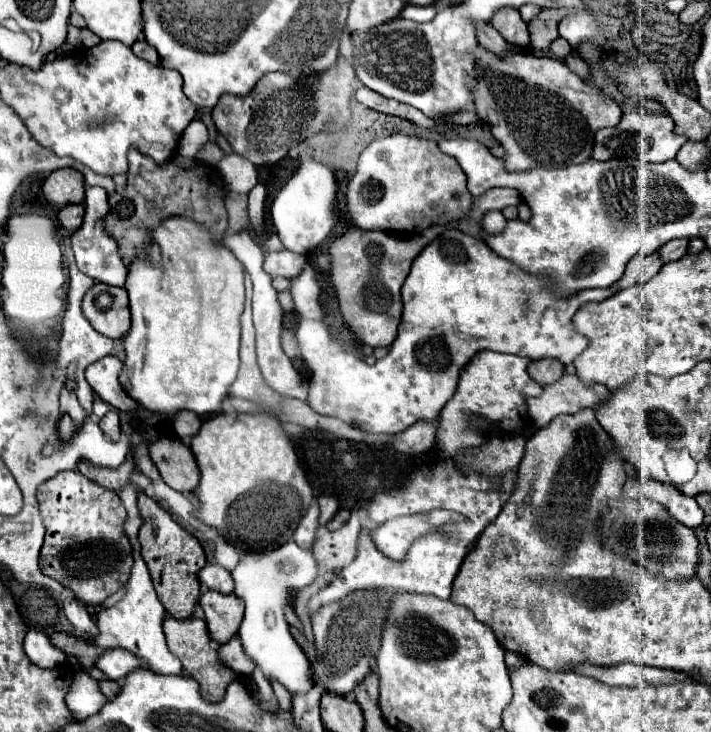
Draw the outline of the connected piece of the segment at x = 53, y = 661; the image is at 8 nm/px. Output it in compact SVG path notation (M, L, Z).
M30 630L24 640L24 652L28 658L40 668L54 668L66 662L66 654L62 654L54 644L50 644L50 636L38 630Z

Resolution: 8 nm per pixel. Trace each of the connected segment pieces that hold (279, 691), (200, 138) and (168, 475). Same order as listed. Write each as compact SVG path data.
M272 680L272 688L274 688L276 698L280 702L280 710L290 710L292 708L292 696L290 696L290 692L280 682L276 682L276 680Z
M194 120L182 134L180 140L180 148L178 154L186 156L186 158L196 158L196 154L200 152L200 148L204 148L204 144L208 142L208 128L202 124L202 120Z
M160 438L150 444L150 456L162 480L170 488L180 492L194 492L194 486L198 486L200 480L200 470L188 446L184 446L180 440Z

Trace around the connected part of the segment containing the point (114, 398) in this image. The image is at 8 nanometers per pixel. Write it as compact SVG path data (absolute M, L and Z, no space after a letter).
M104 356L98 362L90 364L90 368L86 368L86 380L104 402L112 404L118 410L130 412L138 408L138 402L130 398L118 382L122 368L124 368L122 360L118 360L116 356Z

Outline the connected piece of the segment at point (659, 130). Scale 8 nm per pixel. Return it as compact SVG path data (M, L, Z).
M628 112L620 118L618 126L604 128L596 134L592 158L596 158L596 160L644 158L648 162L666 162L666 160L672 160L678 154L678 150L684 146L686 140L688 140L686 136L674 134L674 120L670 116Z

